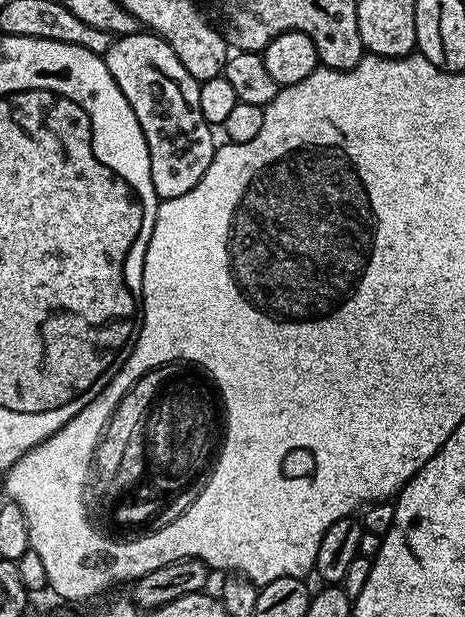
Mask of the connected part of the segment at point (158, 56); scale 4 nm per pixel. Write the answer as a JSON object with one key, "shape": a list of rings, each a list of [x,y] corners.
{"shape":[[[147,30],[137,31],[132,36],[120,35],[106,52],[105,59],[109,74],[117,82],[121,94],[125,94],[129,106],[133,106],[133,114],[137,114],[137,122],[145,134],[153,190],[160,200],[181,198],[181,194],[189,194],[189,190],[201,182],[205,170],[209,170],[217,147],[217,139],[211,133],[214,132],[212,125],[207,124],[201,114],[200,81],[191,77],[175,51],[162,38]]]}

